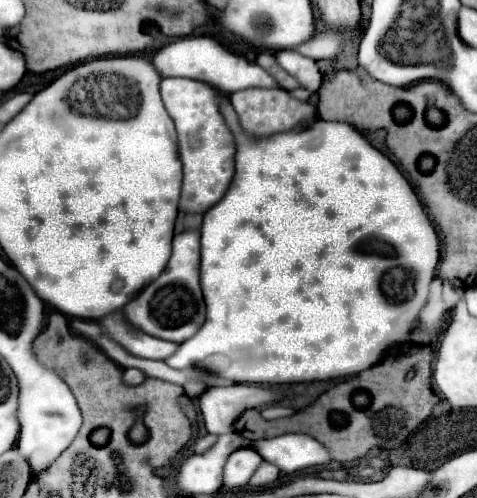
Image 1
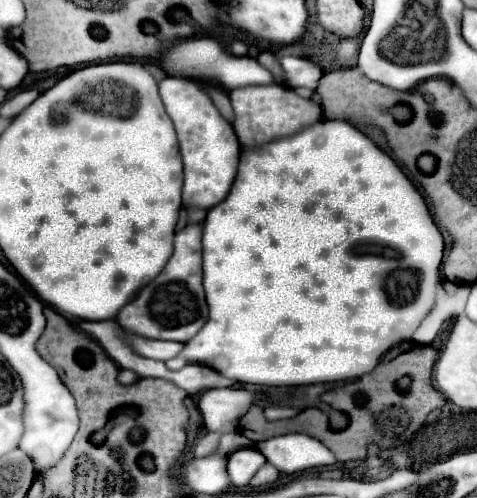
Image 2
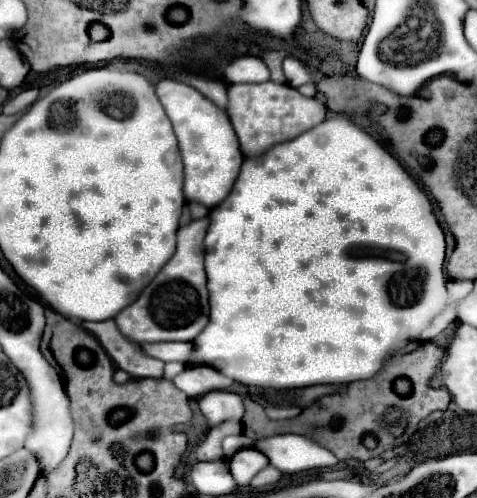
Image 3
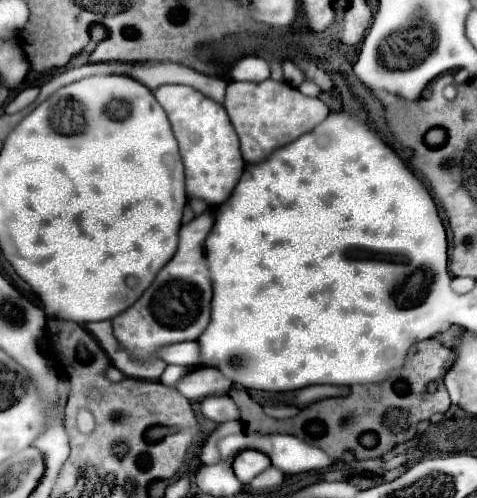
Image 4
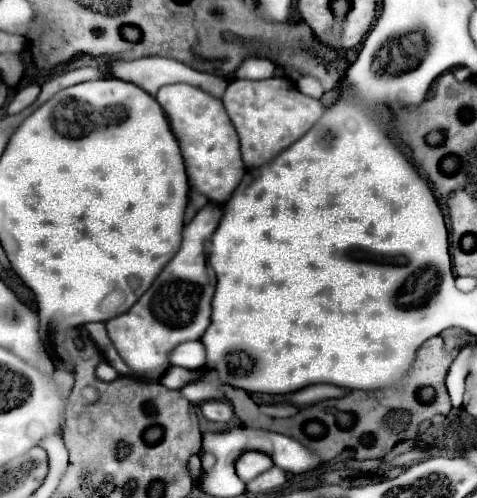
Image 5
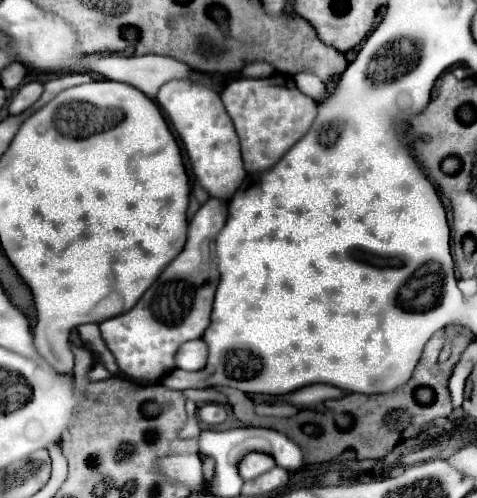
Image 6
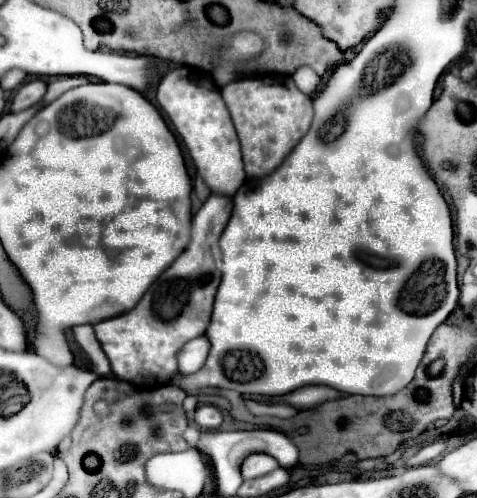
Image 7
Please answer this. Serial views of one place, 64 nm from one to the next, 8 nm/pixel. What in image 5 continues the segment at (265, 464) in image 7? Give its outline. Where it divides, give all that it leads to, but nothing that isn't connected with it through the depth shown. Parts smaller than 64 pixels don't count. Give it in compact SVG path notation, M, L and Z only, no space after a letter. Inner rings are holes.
M244 452L240 460L236 460L236 474L240 476L242 482L250 482L260 472L266 472L272 466L274 466L272 458L266 456L264 452Z

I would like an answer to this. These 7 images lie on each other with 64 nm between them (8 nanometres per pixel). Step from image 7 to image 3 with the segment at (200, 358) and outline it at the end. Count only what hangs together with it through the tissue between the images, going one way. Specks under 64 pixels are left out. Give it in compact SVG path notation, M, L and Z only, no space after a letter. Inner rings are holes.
M156 342L156 344L142 344L142 352L162 362L188 362L188 352L192 344L188 342Z

